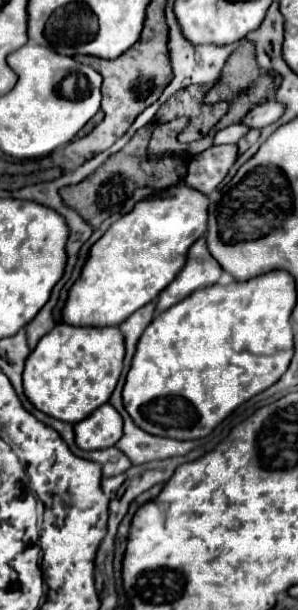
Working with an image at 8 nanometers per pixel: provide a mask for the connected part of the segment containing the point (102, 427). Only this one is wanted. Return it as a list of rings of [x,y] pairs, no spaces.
[[[108,402],[108,404],[102,404],[102,408],[98,408],[98,412],[94,412],[94,416],[88,416],[86,420],[82,420],[82,424],[76,424],[74,430],[76,430],[76,444],[82,450],[102,450],[102,448],[110,448],[110,446],[114,446],[122,438],[122,416]]]

